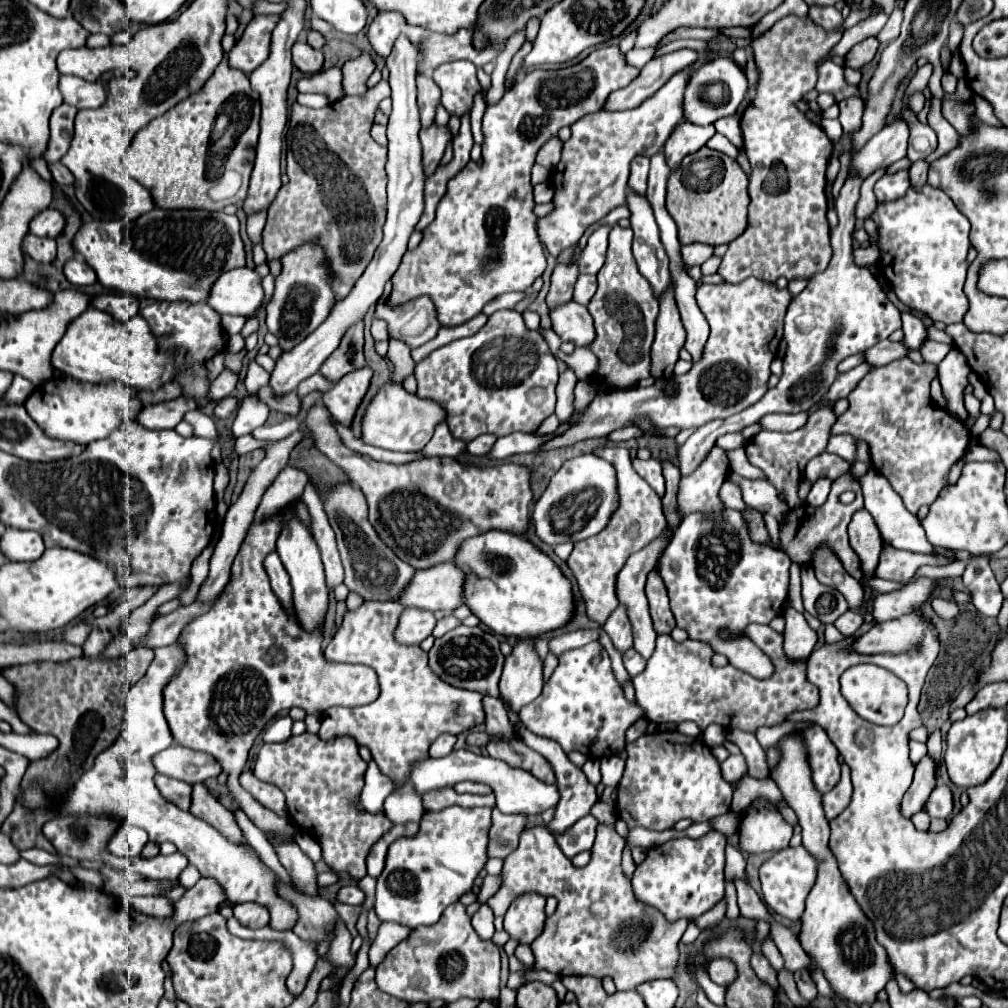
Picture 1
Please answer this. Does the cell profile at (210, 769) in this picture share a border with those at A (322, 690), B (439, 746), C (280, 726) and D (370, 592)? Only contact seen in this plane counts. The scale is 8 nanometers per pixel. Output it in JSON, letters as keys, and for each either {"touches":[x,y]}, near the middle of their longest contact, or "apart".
{"A":{"touches":[201,752]},"B":"apart","C":"apart","D":"apart"}

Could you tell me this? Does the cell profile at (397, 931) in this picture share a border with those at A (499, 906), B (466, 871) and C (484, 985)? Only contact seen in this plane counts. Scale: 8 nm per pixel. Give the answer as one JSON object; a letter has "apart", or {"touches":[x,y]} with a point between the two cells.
{"A":"apart","B":{"touches":[396,923]},"C":{"touches":[393,948]}}

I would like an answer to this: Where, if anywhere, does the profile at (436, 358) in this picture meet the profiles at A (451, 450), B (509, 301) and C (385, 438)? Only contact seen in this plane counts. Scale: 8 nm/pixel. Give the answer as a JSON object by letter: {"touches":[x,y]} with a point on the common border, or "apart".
{"A":{"touches":[453,436]},"B":{"touches":[500,309]},"C":{"touches":[436,401]}}

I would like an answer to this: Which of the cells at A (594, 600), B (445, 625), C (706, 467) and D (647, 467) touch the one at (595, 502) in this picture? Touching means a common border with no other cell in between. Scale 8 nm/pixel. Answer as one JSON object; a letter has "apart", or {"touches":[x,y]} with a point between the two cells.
{"A":{"touches":[616,495]},"B":"apart","C":"apart","D":"apart"}

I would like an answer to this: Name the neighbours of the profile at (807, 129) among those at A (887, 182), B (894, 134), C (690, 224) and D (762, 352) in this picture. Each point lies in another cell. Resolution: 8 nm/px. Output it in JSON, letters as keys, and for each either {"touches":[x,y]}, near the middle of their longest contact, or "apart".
{"A":"apart","B":"apart","C":{"touches":[747,210]},"D":{"touches":[747,278]}}

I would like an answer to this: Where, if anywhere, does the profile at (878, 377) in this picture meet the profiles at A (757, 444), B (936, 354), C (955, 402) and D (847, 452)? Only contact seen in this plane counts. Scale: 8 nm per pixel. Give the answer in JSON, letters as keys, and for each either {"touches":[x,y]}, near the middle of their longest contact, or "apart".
{"A":{"touches":[831,425]},"B":{"touches":[930,363]},"C":{"touches":[953,416]},"D":{"touches":[844,433]}}

